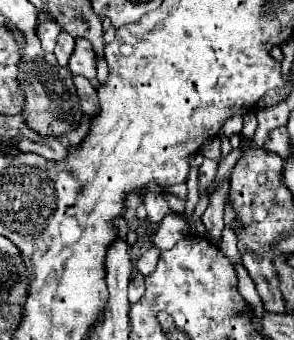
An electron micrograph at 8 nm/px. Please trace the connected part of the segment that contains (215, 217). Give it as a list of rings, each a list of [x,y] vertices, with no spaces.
[[[224,181],[222,185],[220,185],[220,189],[210,197],[210,203],[208,203],[208,209],[204,211],[204,215],[202,215],[202,221],[204,221],[204,225],[206,225],[206,229],[208,229],[208,237],[210,239],[216,239],[216,237],[220,237],[222,235],[222,229],[224,229],[224,199],[226,199],[226,195],[228,195],[228,189],[230,185],[228,185],[228,181]]]

